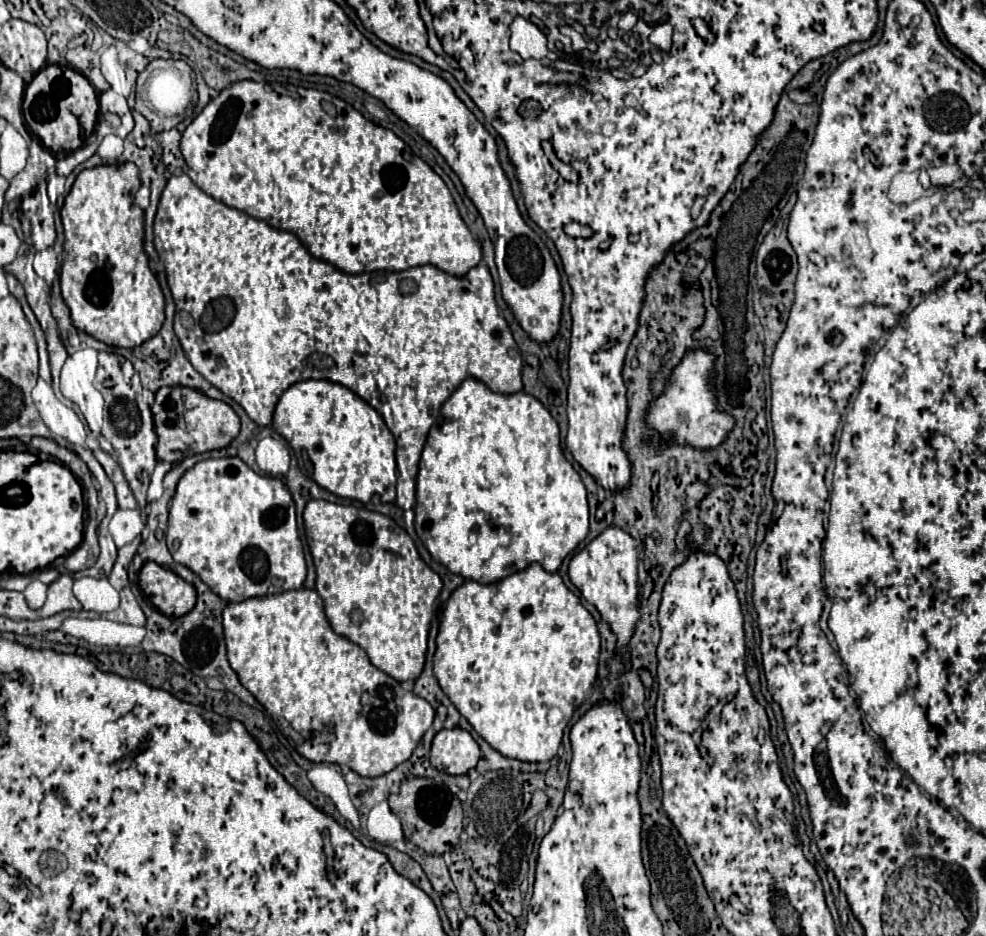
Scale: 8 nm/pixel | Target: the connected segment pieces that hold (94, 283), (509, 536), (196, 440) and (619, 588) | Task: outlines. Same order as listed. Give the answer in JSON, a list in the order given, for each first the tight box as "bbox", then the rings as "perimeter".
[{"bbox":[60,162,164,348],"perimeter":[[[122,162],[122,164],[98,166],[98,168],[82,170],[76,176],[76,182],[74,182],[74,186],[72,186],[70,194],[66,196],[64,206],[60,210],[62,224],[64,224],[64,236],[66,236],[66,242],[64,242],[64,264],[62,264],[62,270],[60,270],[60,286],[62,286],[64,302],[70,308],[72,324],[78,330],[94,336],[96,340],[100,340],[100,342],[104,342],[108,346],[116,346],[116,348],[136,348],[136,346],[144,344],[146,340],[154,338],[160,332],[162,322],[164,322],[164,294],[160,290],[158,280],[154,278],[154,274],[148,268],[148,258],[146,258],[144,248],[142,248],[142,242],[144,242],[144,210],[134,202],[134,194],[138,192],[138,188],[140,188],[140,172],[138,172],[138,166],[132,164],[132,162]]]},{"bbox":[416,378,589,584],"perimeter":[[[468,378],[464,380],[456,392],[442,404],[442,418],[430,428],[422,460],[420,460],[420,472],[416,478],[416,534],[428,548],[434,560],[444,564],[450,572],[466,578],[466,580],[478,580],[480,584],[494,584],[514,572],[526,570],[532,562],[538,562],[546,568],[546,572],[558,572],[562,560],[574,552],[589,533],[589,505],[587,491],[574,470],[574,466],[566,460],[562,448],[560,448],[560,428],[558,422],[550,416],[550,412],[530,394],[516,392],[516,394],[494,394],[488,390],[480,380]]]},{"bbox":[152,386,240,462],"perimeter":[[[182,386],[160,388],[156,392],[152,412],[154,412],[154,430],[158,436],[156,456],[158,460],[164,462],[176,462],[178,456],[182,456],[184,452],[202,454],[226,448],[240,432],[240,418],[226,402],[212,400],[192,388],[182,388]]]},{"bbox":[570,528,640,658],"perimeter":[[[620,528],[604,530],[594,542],[590,542],[584,550],[580,550],[570,560],[570,582],[582,592],[582,596],[594,604],[600,616],[610,624],[612,632],[618,636],[618,650],[628,658],[626,644],[634,632],[634,626],[640,618],[638,612],[638,552],[636,540]]]}]

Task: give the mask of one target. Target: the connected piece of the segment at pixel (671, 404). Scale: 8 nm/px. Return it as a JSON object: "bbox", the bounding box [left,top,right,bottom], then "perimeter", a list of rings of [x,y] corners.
{"bbox":[650,350,734,448],"perimeter":[[[702,350],[688,352],[686,360],[672,372],[670,384],[666,392],[658,396],[658,404],[650,408],[650,424],[662,432],[662,436],[672,434],[674,442],[690,444],[694,448],[716,448],[726,434],[734,426],[734,418],[726,416],[724,412],[716,412],[718,406],[714,404],[714,392],[708,388],[708,376],[712,374],[714,358]]]}

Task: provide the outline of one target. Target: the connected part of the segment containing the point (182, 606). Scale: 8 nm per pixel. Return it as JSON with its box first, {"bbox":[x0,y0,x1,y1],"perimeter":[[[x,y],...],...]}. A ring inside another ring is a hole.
{"bbox":[140,562,196,616],"perimeter":[[[154,562],[142,566],[140,588],[164,616],[184,616],[196,604],[194,586]]]}

